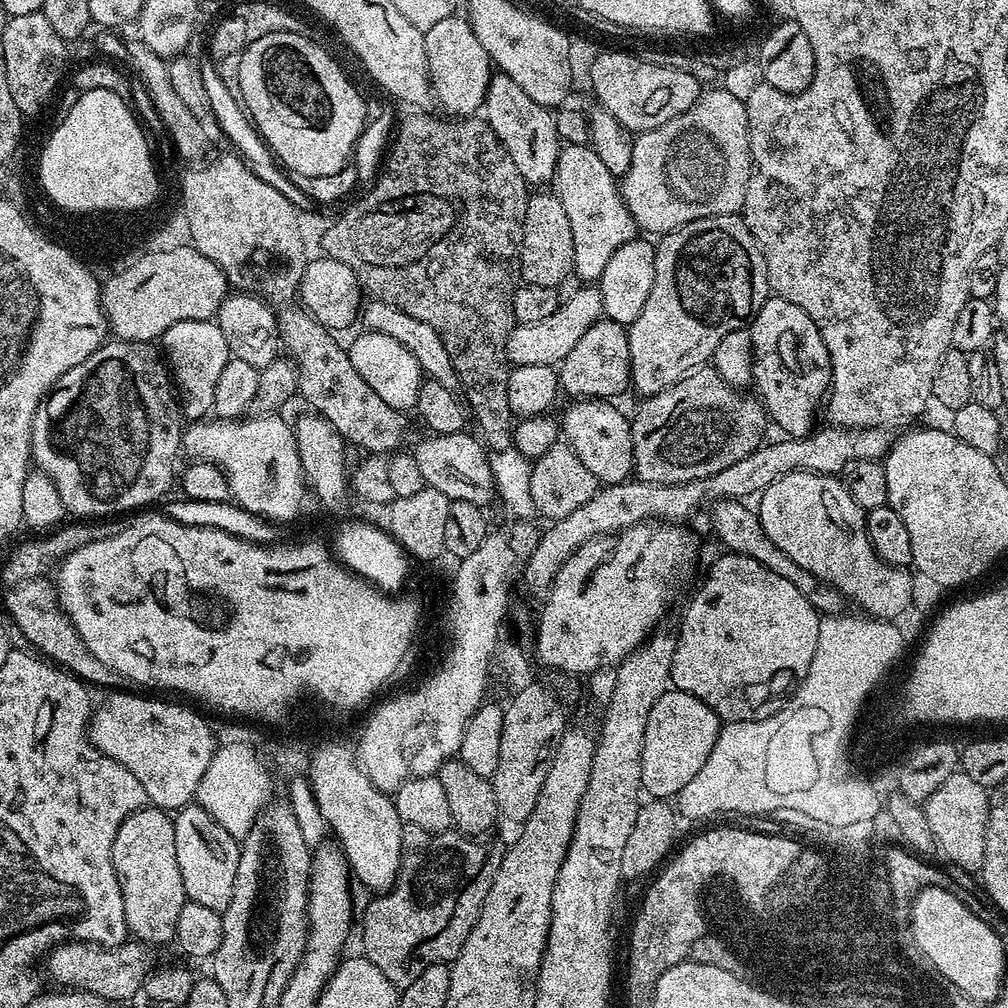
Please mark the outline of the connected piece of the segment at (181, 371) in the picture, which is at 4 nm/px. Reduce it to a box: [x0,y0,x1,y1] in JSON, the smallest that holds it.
[163,320,230,422]

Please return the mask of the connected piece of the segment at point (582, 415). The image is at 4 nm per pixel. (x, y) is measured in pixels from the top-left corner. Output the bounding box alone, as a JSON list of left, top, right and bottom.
[562,398,634,486]

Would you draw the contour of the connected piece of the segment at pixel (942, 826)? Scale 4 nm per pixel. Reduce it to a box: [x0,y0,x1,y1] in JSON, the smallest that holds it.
[922,770,989,873]

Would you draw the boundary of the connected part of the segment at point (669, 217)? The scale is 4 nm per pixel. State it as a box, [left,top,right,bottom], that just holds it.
[619,90,752,233]

